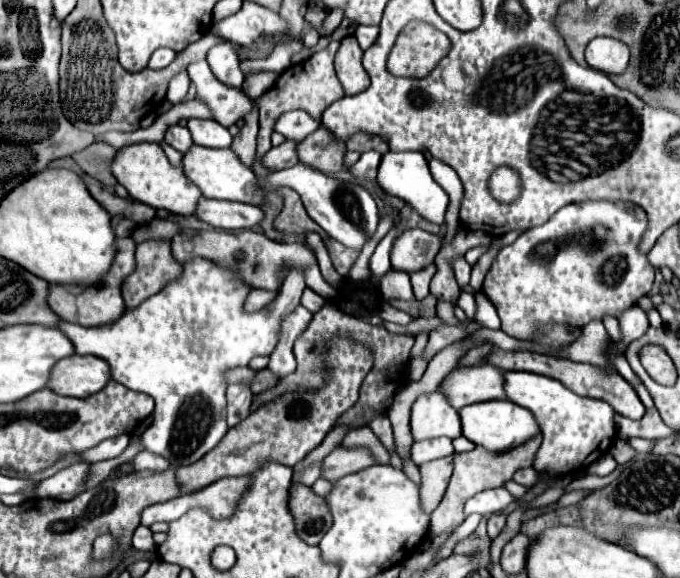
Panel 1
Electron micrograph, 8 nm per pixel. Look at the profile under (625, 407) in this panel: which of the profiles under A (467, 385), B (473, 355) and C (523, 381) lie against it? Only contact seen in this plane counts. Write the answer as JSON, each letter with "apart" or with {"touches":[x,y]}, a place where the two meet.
{"A":{"touches":[493,366]},"B":{"touches":[487,354]},"C":{"touches":[565,386]}}

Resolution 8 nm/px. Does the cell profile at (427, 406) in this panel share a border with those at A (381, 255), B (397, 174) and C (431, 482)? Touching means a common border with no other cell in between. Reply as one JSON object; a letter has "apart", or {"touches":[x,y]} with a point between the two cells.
{"A":"apart","B":"apart","C":"apart"}

